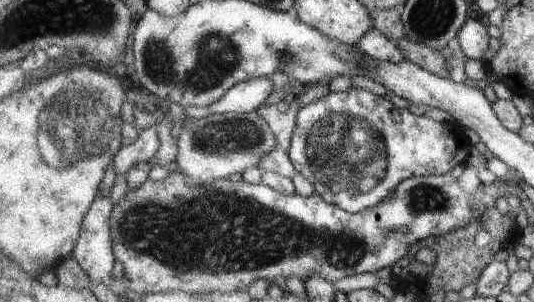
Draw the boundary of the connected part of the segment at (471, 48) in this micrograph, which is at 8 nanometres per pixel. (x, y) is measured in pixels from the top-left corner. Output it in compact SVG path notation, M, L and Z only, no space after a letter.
M481 16L477 20L469 18L465 25L458 31L458 41L461 44L464 54L469 59L476 59L482 63L483 57L489 51L489 31L488 23Z

